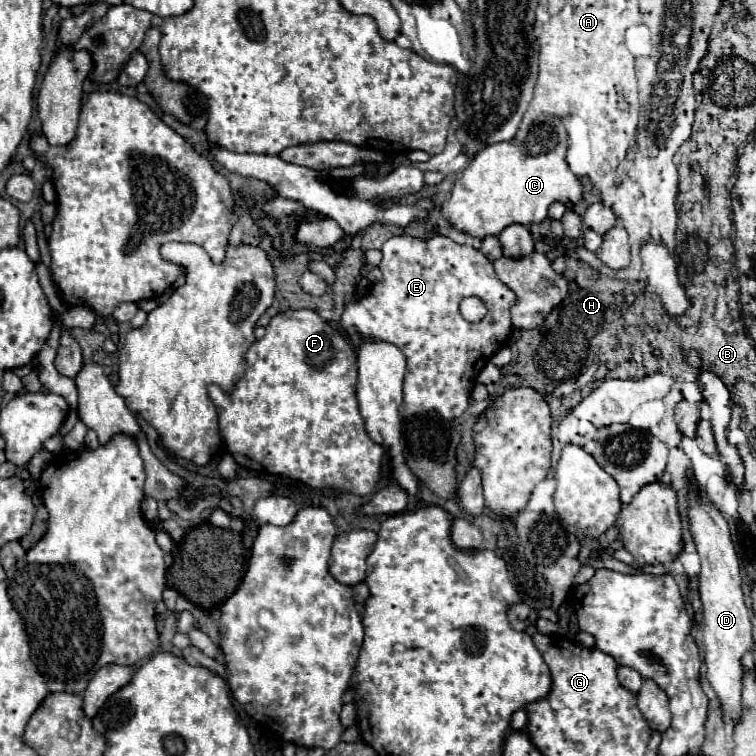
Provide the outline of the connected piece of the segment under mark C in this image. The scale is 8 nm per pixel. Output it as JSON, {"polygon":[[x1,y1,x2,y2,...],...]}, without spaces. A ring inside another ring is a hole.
{"polygon":[[544,113,532,125,522,125,514,139,482,149,464,169,460,181,452,187,450,201,442,207,442,215,454,225,454,229,482,239,486,235,498,235,514,223,542,223,544,219,548,219,548,207,556,201,564,205,580,203,584,199,584,183,576,173,570,171,566,163,568,133,564,129,564,119,566,117,548,117,548,113]]}

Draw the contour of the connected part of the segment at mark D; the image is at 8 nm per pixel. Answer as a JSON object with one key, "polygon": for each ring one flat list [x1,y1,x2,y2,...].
{"polygon":[[686,481,688,489,688,523,696,543,696,551,702,561,702,571,698,575,700,581,700,599,704,622,704,663,706,663,706,677,716,691,722,713,728,713,732,721,738,721,742,713,740,691,742,691,742,657,746,651,752,649,752,625,750,625,750,611,744,603,742,593,742,579,740,579,740,563,730,539,730,525,724,515,710,503,696,487,696,481]]}

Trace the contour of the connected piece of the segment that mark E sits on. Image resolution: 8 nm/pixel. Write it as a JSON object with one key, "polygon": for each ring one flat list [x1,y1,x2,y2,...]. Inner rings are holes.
{"polygon":[[398,235,398,237,392,237,388,239,384,245,382,245,382,261,380,261,380,271,384,275,384,281,378,283,378,285,372,285,368,289,368,293,364,297,360,297,356,303,348,303,346,309,344,309,344,315,342,315,342,327,344,331,350,335,350,339,358,339,358,337,370,337,370,339,378,339,378,341,388,341,388,343,394,343,406,357,406,375,404,375,404,403,400,407,400,415,402,417,410,417,410,415,420,415,420,413,428,413,428,411,436,411,438,415,442,415,444,419,456,419,460,417,468,405,470,405,470,393,474,389,474,383,476,383,476,375,482,371,482,367,488,363,488,359,506,345,510,333,512,333,512,323,510,323,510,307,514,303,514,293,496,277,494,273,494,267,492,267,492,261,488,257,484,257,484,253,480,249,474,249,472,245,458,245,454,243,450,237,442,237,442,235,436,235,428,241,424,239,414,239,414,237,408,237,408,235],[464,297,480,297,486,307,488,307,488,315,486,319,482,319,480,323,470,323,466,321,460,311,458,311,458,305]]}

